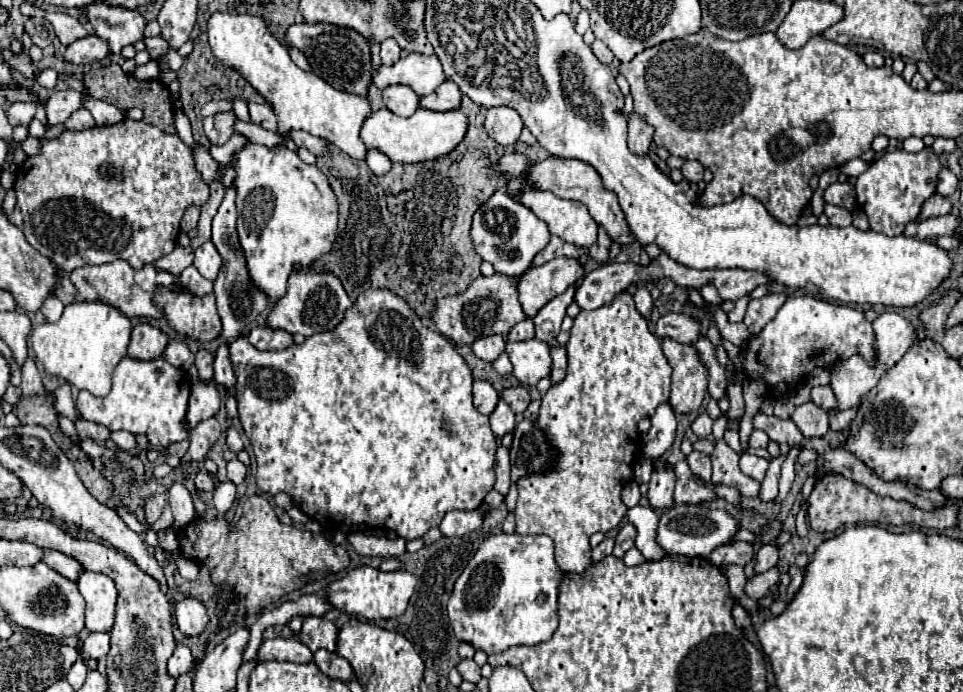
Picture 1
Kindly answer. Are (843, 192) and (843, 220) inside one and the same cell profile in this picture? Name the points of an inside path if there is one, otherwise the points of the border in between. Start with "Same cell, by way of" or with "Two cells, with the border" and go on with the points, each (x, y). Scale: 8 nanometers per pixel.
Two cells, with the border (826, 204), (844, 207), (845, 209), (848, 209), (851, 212)

